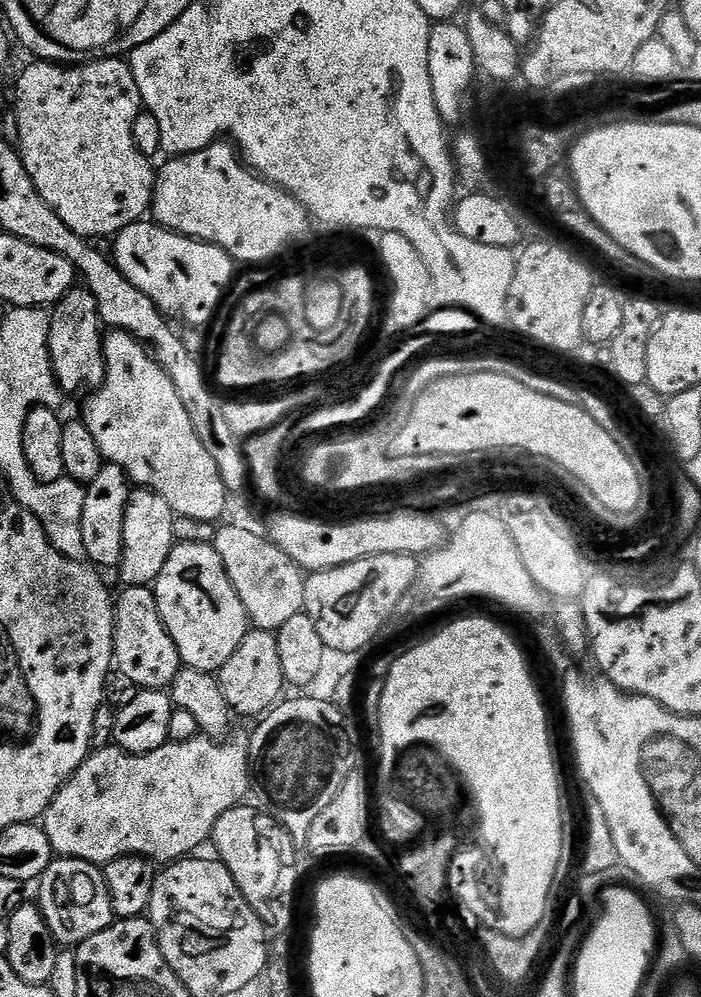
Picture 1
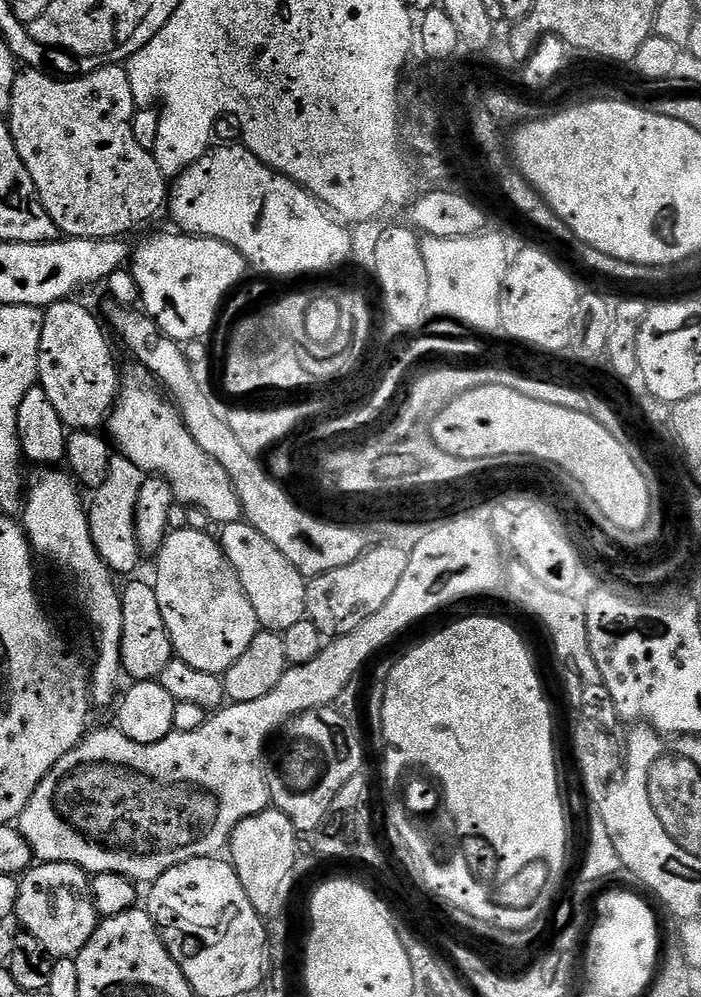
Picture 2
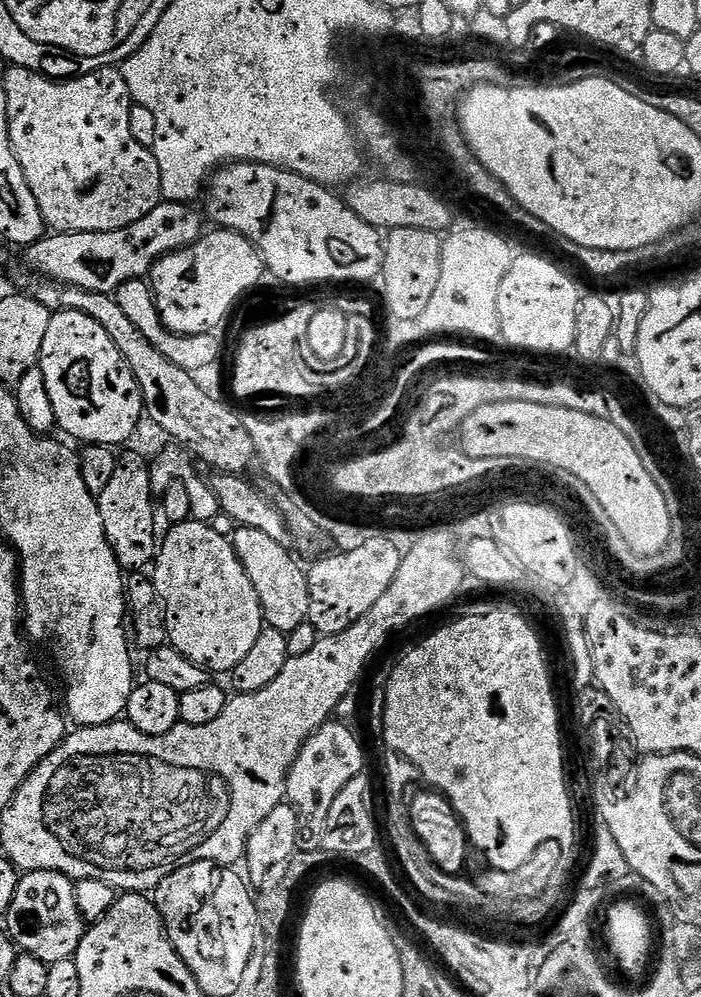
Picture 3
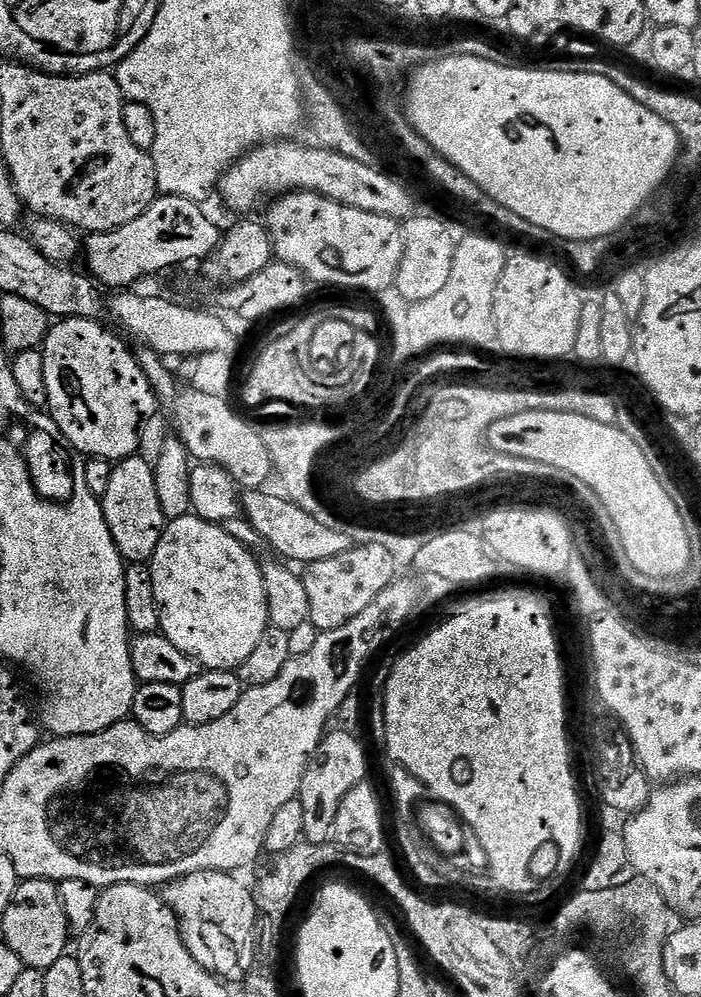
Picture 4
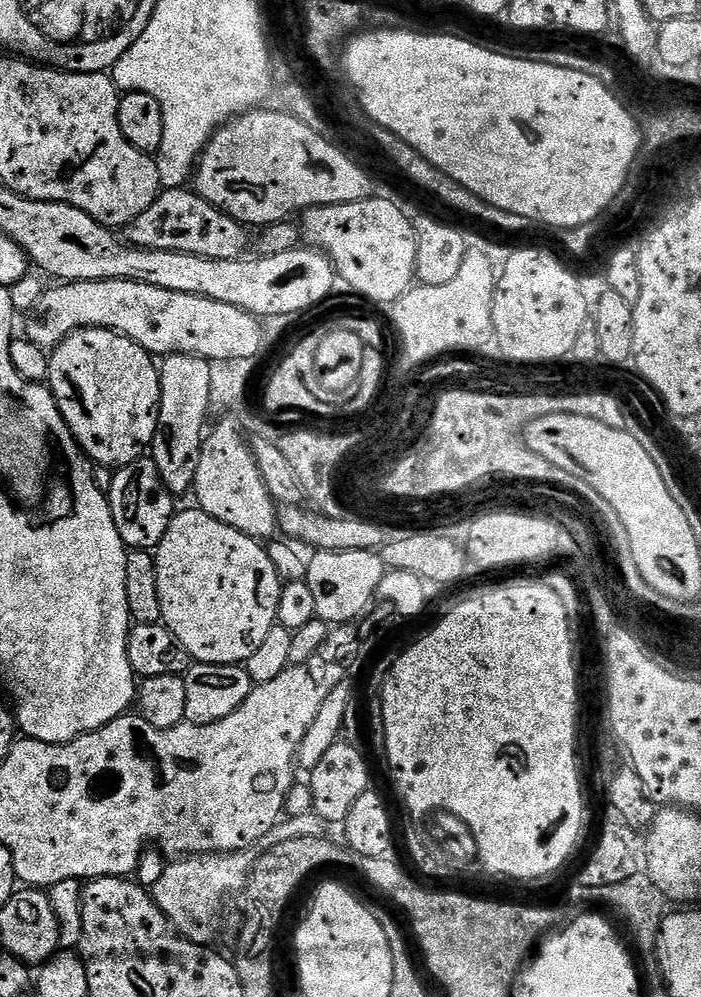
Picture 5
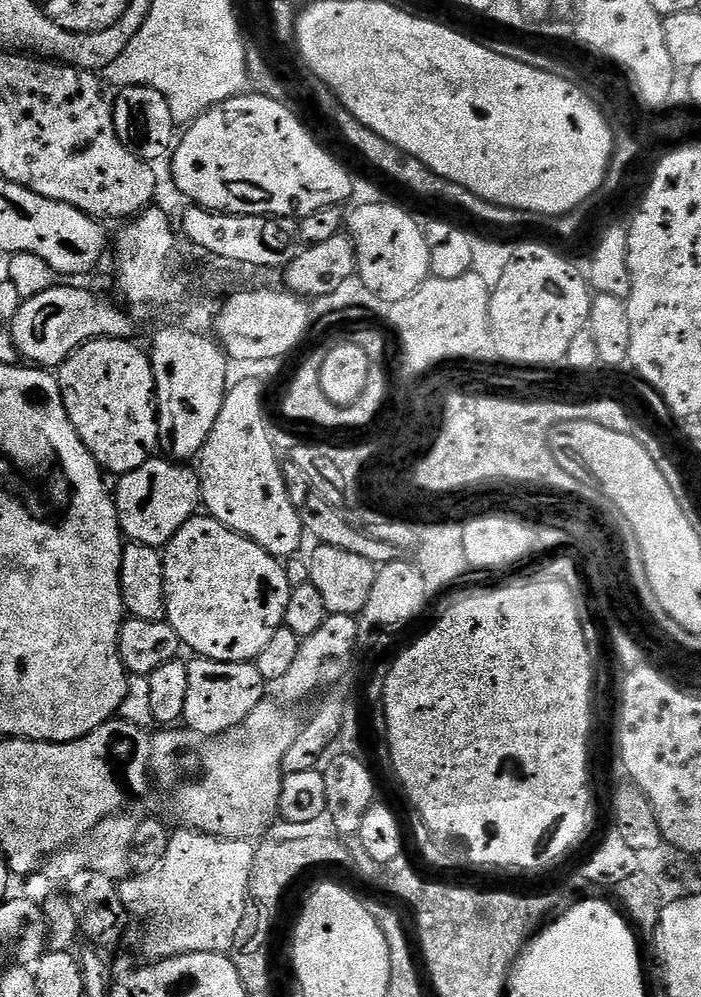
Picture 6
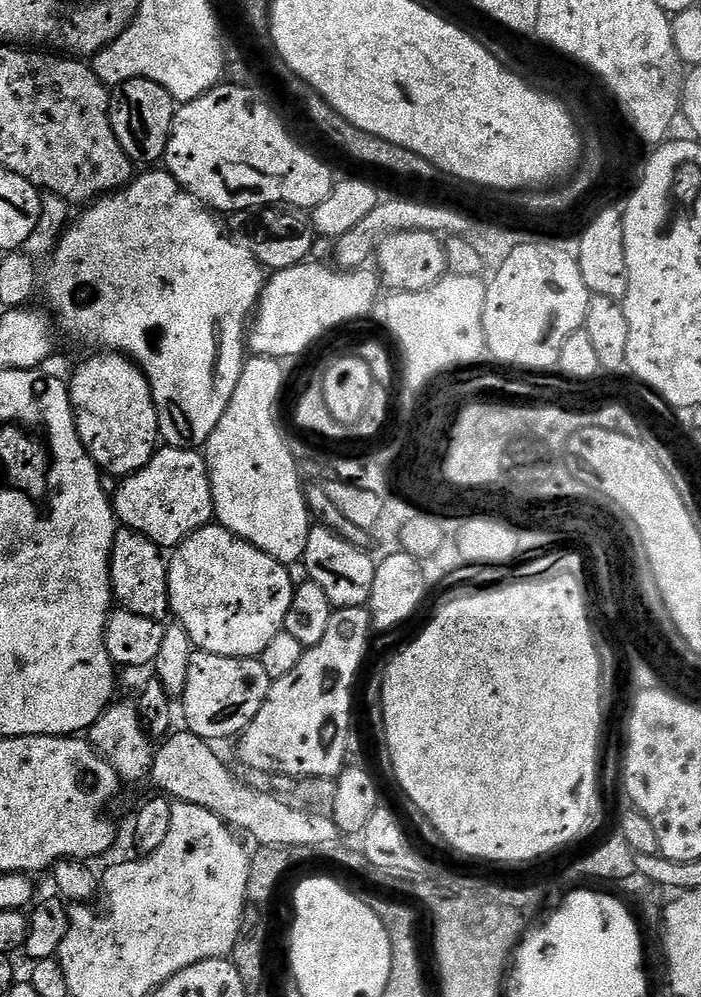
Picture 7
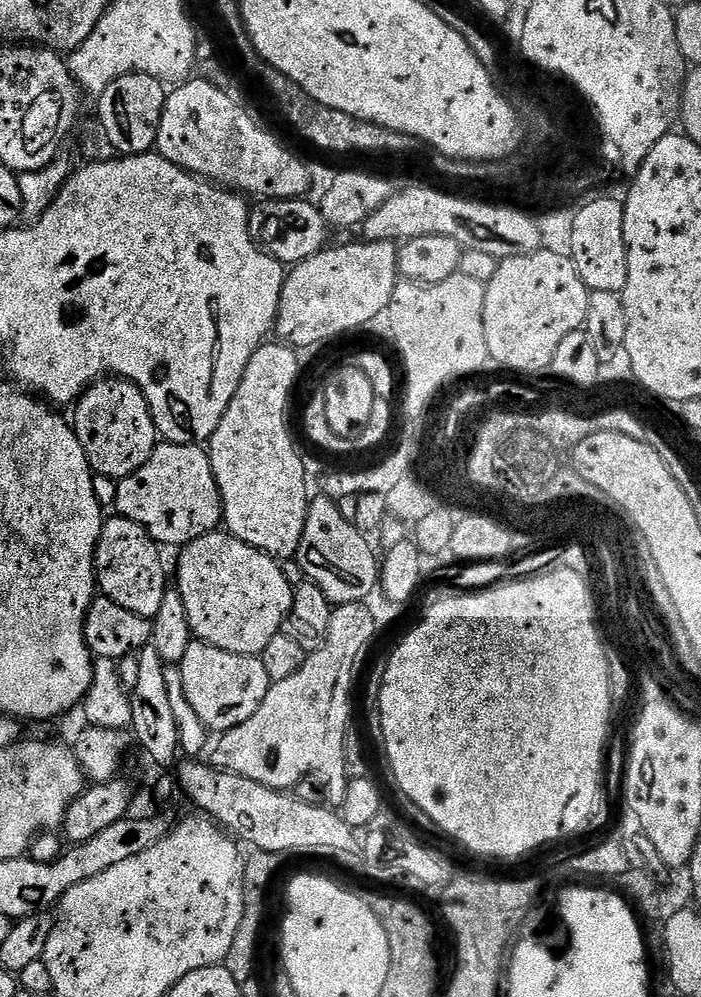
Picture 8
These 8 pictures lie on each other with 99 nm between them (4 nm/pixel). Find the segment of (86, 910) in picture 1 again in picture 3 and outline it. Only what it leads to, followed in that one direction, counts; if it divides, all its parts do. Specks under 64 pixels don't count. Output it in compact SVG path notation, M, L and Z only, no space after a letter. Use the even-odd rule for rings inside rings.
M25 872L21 875L18 890L14 890L14 902L10 902L6 917L6 931L21 953L38 958L46 965L75 957L86 931L84 915L78 910L78 900L74 898L75 889L72 877L61 872Z

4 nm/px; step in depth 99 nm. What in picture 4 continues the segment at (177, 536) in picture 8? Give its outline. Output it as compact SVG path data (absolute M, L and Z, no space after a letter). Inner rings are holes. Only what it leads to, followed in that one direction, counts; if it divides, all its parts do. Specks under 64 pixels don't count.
M137 454L121 460L110 474L110 486L102 498L106 526L125 561L143 564L151 561L154 550L164 533L166 509L160 501L156 485L156 469Z

